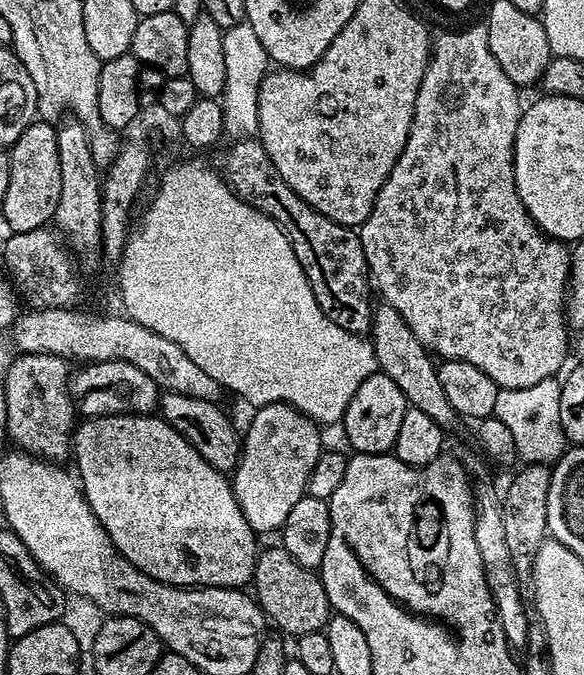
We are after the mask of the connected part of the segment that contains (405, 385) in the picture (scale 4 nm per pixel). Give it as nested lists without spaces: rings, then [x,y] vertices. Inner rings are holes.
[[[380,302],[373,307],[370,339],[379,371],[384,372],[397,384],[398,390],[402,390],[402,394],[408,399],[409,405],[434,418],[434,422],[438,422],[440,428],[451,430],[458,423],[458,417],[454,406],[446,402],[442,386],[438,386],[437,361],[428,349],[422,346],[422,342],[414,338],[414,330],[410,330],[410,326],[402,322],[402,314],[398,314],[394,306]]]

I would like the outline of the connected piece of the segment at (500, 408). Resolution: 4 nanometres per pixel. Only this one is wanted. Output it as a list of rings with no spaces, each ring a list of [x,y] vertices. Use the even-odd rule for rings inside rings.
[[[551,376],[542,378],[542,382],[537,382],[534,386],[500,389],[498,402],[494,402],[492,415],[506,422],[506,426],[510,426],[516,455],[521,461],[551,465],[564,455],[566,441],[562,430],[560,386],[561,381],[556,376]]]

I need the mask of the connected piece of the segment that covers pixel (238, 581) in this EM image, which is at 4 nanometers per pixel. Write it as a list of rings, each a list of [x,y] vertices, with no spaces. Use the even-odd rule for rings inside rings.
[[[156,414],[151,416],[89,416],[81,419],[76,425],[72,437],[72,452],[74,457],[76,456],[77,469],[75,468],[75,471],[78,473],[80,486],[84,489],[84,496],[88,499],[90,510],[94,510],[94,514],[98,518],[98,522],[102,522],[106,534],[110,534],[110,542],[114,542],[118,551],[134,566],[138,566],[138,570],[150,574],[150,578],[155,580],[181,586],[243,589],[253,583],[256,575],[258,534],[252,529],[250,522],[246,522],[246,514],[242,514],[242,510],[238,506],[238,498],[232,489],[231,479],[214,466],[210,466],[210,462],[206,462],[206,458],[202,458],[198,454],[198,450],[194,450],[194,446],[190,446],[190,442],[186,442],[186,438],[182,434],[178,434],[178,430],[174,430],[167,420]]]

